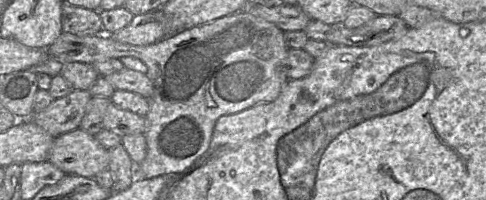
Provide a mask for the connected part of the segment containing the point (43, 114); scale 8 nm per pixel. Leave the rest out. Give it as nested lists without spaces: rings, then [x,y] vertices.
[[[72,90],[68,95],[54,99],[45,109],[33,112],[28,119],[55,138],[80,127],[91,98],[89,91]]]

